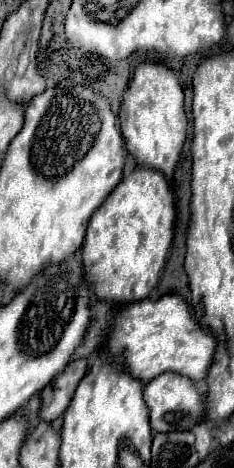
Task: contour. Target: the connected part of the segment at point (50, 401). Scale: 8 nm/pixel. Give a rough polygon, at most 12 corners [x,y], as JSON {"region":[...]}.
{"region":[[86,359],[70,361],[42,389],[40,417],[64,413],[86,375]]}

